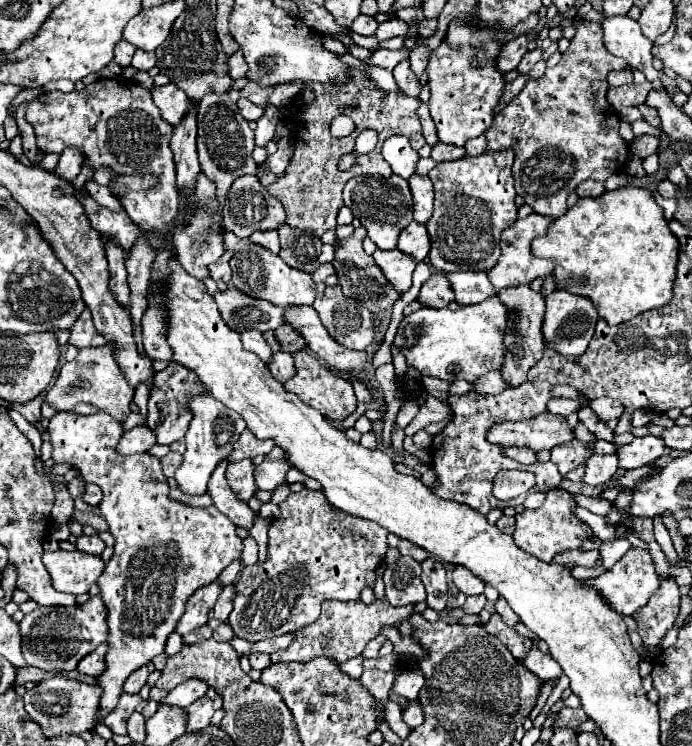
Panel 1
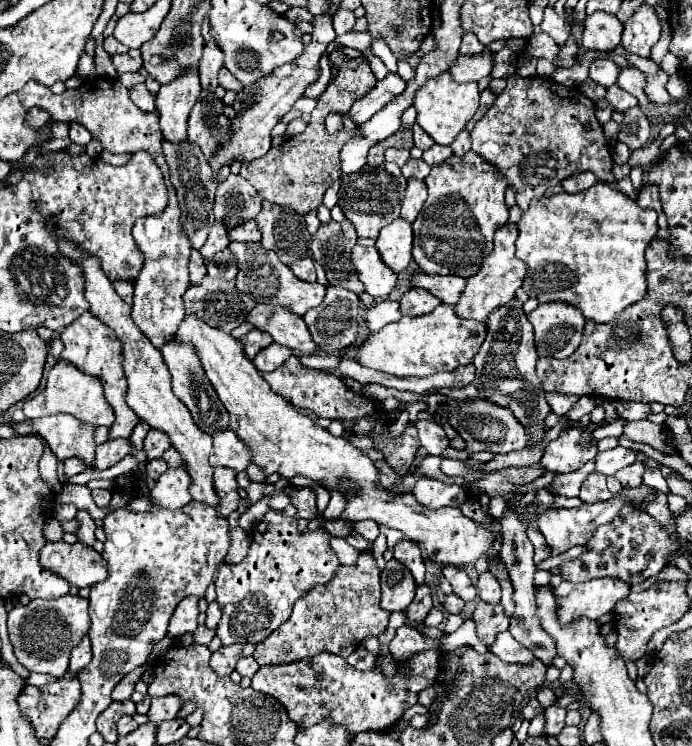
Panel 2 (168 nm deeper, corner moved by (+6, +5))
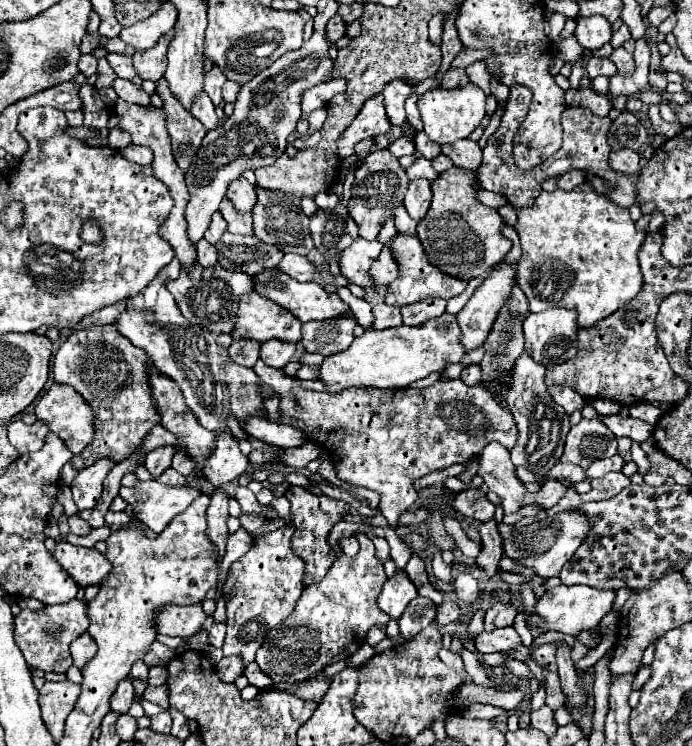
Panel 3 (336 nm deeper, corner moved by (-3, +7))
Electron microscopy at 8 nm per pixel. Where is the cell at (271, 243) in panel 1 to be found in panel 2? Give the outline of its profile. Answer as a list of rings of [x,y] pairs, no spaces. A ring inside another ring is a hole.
[[[248,221],[240,227],[234,227],[232,231],[228,231],[228,237],[232,241],[260,241],[262,239],[262,233],[256,225],[256,221]]]

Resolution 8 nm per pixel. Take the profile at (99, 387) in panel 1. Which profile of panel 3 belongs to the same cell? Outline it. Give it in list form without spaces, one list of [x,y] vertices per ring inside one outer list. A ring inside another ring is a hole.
[[[53,383],[35,405],[35,415],[65,441],[73,455],[81,453],[89,439],[93,439],[93,411],[69,385]]]

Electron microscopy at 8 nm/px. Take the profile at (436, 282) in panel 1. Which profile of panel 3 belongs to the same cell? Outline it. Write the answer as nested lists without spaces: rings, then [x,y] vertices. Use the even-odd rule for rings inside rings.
[[[425,299],[425,301],[417,301],[413,305],[405,305],[405,309],[401,309],[403,325],[411,325],[411,327],[423,325],[423,323],[443,315],[445,305],[447,305],[447,301],[441,301],[441,299]]]

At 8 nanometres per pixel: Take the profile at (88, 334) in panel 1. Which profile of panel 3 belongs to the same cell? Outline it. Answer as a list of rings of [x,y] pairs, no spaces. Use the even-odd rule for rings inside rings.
[[[115,325],[89,327],[71,333],[59,347],[53,359],[55,383],[73,387],[85,403],[91,405],[95,415],[93,441],[71,459],[77,471],[93,465],[97,459],[111,459],[115,463],[129,459],[141,447],[147,433],[161,423],[149,383],[151,365],[151,357],[143,349],[131,345],[129,339],[121,337]]]

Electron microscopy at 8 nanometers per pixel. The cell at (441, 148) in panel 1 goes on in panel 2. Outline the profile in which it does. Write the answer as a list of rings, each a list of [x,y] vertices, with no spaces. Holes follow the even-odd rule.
[[[432,145],[428,151],[424,151],[422,159],[428,163],[428,165],[436,165],[436,163],[442,163],[444,159],[448,159],[452,155],[452,147],[440,147],[440,145]]]

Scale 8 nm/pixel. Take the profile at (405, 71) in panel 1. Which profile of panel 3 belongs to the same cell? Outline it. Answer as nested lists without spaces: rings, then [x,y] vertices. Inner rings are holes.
[[[373,97],[363,105],[359,115],[353,119],[353,123],[337,139],[337,155],[341,159],[351,157],[355,153],[355,145],[359,141],[377,137],[377,135],[387,135],[389,143],[393,143],[395,139],[399,139],[403,135],[401,129],[393,129],[389,125],[387,115],[385,115],[383,97]]]

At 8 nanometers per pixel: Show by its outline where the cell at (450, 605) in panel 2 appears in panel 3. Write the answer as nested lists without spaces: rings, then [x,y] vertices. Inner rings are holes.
[[[445,601],[445,603],[441,603],[439,607],[437,607],[437,615],[435,615],[435,625],[437,627],[443,627],[443,625],[447,625],[447,623],[451,623],[451,621],[457,621],[457,617],[459,617],[459,607],[457,607],[457,603],[453,603],[453,601]]]

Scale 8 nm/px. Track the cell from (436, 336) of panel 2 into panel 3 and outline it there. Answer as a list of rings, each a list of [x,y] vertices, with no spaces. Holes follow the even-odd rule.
[[[443,313],[441,317],[427,321],[421,327],[399,325],[399,327],[391,327],[391,329],[383,329],[383,331],[365,331],[361,337],[353,339],[353,345],[349,349],[345,349],[337,355],[325,357],[325,361],[321,363],[321,369],[319,369],[319,381],[325,383],[325,391],[331,395],[341,393],[343,389],[349,389],[349,387],[403,389],[403,387],[411,385],[413,381],[425,379],[433,371],[439,371],[439,369],[449,367],[451,363],[457,363],[465,355],[465,351],[461,349],[461,343],[459,343],[459,335],[461,335],[461,331],[459,331],[457,319],[451,313]]]

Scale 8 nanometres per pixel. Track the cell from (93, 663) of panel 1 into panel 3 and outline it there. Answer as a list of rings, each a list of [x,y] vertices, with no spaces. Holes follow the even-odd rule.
[[[83,633],[69,645],[69,651],[71,651],[71,657],[73,657],[73,665],[81,669],[87,661],[91,661],[95,657],[97,643],[93,641],[93,637],[89,633]]]

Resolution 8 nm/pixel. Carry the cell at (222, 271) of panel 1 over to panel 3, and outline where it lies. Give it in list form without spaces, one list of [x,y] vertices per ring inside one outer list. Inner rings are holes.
[[[215,211],[215,213],[213,213],[213,219],[211,219],[211,225],[209,225],[209,229],[205,231],[205,239],[207,239],[211,245],[215,245],[217,239],[221,239],[223,233],[225,233],[225,219],[221,217],[219,211]]]

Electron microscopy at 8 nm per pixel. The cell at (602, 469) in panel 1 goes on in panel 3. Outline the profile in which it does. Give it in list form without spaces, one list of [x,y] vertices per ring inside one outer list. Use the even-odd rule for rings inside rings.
[[[545,481],[537,493],[525,493],[521,507],[535,503],[541,509],[551,509],[563,495],[565,495],[565,485],[561,485],[559,481]]]

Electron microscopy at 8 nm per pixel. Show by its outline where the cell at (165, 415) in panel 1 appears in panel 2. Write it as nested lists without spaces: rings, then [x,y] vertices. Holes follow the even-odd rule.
[[[150,429],[146,439],[144,439],[144,451],[148,455],[148,459],[156,459],[162,457],[162,453],[170,447],[170,437],[168,433],[160,431],[160,429]]]

